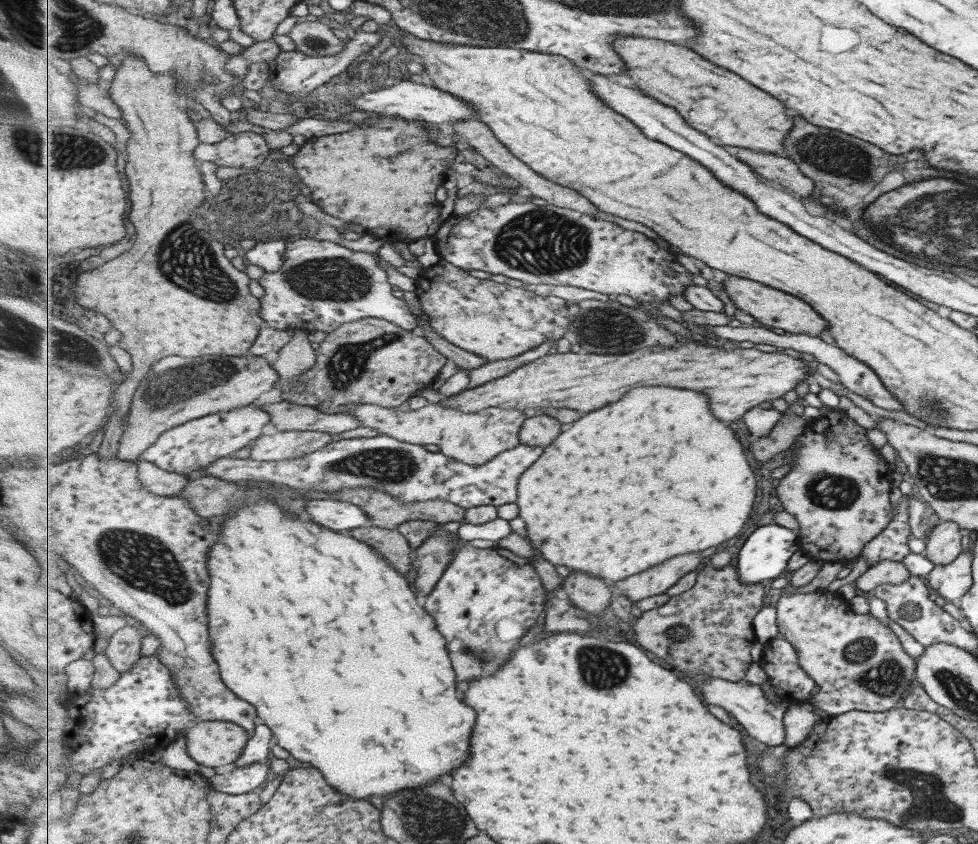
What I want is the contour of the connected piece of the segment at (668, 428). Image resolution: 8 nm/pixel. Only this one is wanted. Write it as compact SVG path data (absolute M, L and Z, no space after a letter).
M667 386L631 390L621 402L583 416L567 432L563 432L561 438L553 442L553 446L545 450L545 454L541 456L541 462L537 462L533 470L527 470L524 474L525 476L520 478L519 498L516 504L519 510L518 516L525 520L534 548L539 548L542 556L555 566L566 566L569 570L589 572L597 578L612 580L614 583L641 574L679 554L701 552L701 550L709 552L709 549L735 538L745 528L745 522L751 516L758 493L757 477L747 460L747 454L741 442L737 440L737 434L713 416L707 396L695 390L679 390L679 388L667 388Z

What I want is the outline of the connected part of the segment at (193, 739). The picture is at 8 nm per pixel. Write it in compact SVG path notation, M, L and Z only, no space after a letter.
M219 720L196 722L185 735L191 758L209 768L234 764L251 737L245 727Z

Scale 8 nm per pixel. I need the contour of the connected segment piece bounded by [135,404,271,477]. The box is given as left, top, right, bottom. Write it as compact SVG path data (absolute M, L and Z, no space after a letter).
M257 404L196 418L191 422L166 430L156 440L156 443L145 450L144 454L135 462L145 459L168 472L186 477L194 475L195 477L202 468L211 466L220 458L231 457L237 450L250 446L256 438L263 434L263 428L265 428L265 424L269 424L270 420L271 415L263 412Z

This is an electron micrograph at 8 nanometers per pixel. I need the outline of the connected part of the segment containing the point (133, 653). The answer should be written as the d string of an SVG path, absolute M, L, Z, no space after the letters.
M125 626L118 630L109 640L106 655L122 673L132 669L132 666L142 657L143 634L135 626Z

